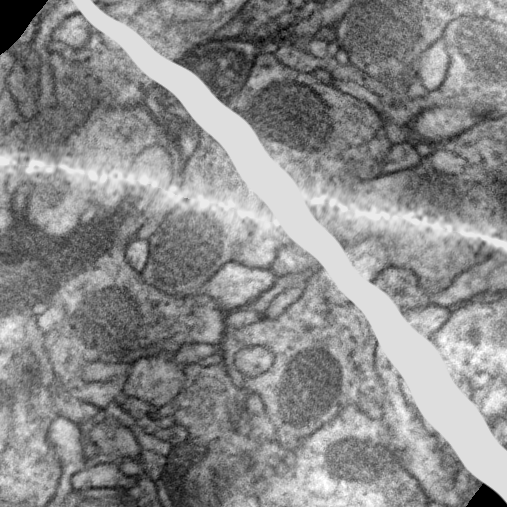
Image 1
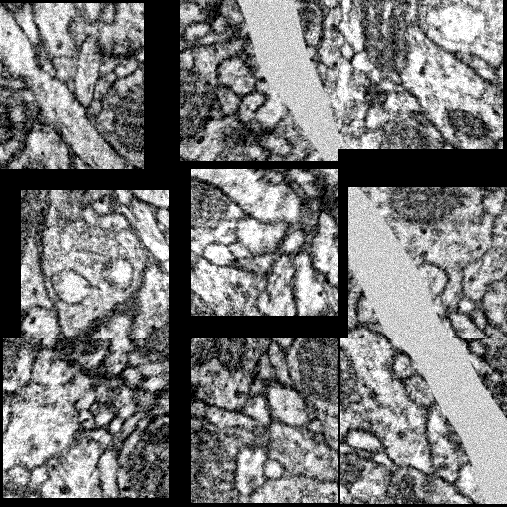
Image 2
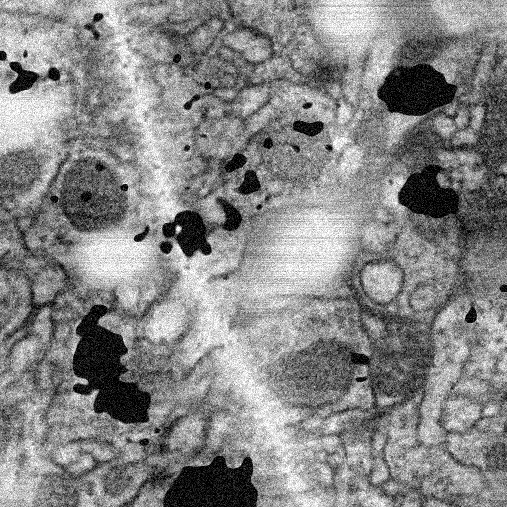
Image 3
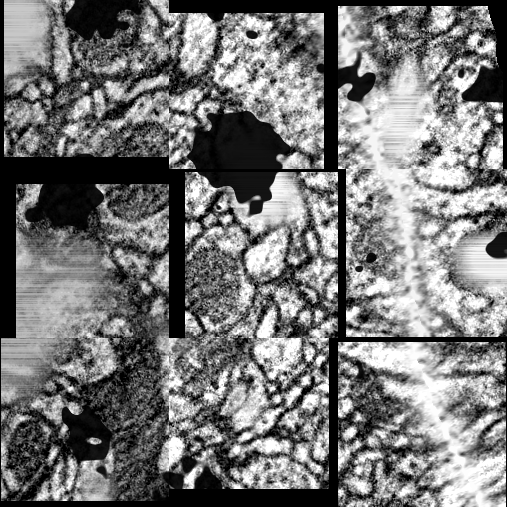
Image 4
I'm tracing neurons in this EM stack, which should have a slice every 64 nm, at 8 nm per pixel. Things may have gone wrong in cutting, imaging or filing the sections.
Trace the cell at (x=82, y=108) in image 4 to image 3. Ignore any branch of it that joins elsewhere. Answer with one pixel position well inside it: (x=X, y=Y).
(x=331, y=442)

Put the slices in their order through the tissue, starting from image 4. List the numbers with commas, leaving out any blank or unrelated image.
4, 1, 3, 2

